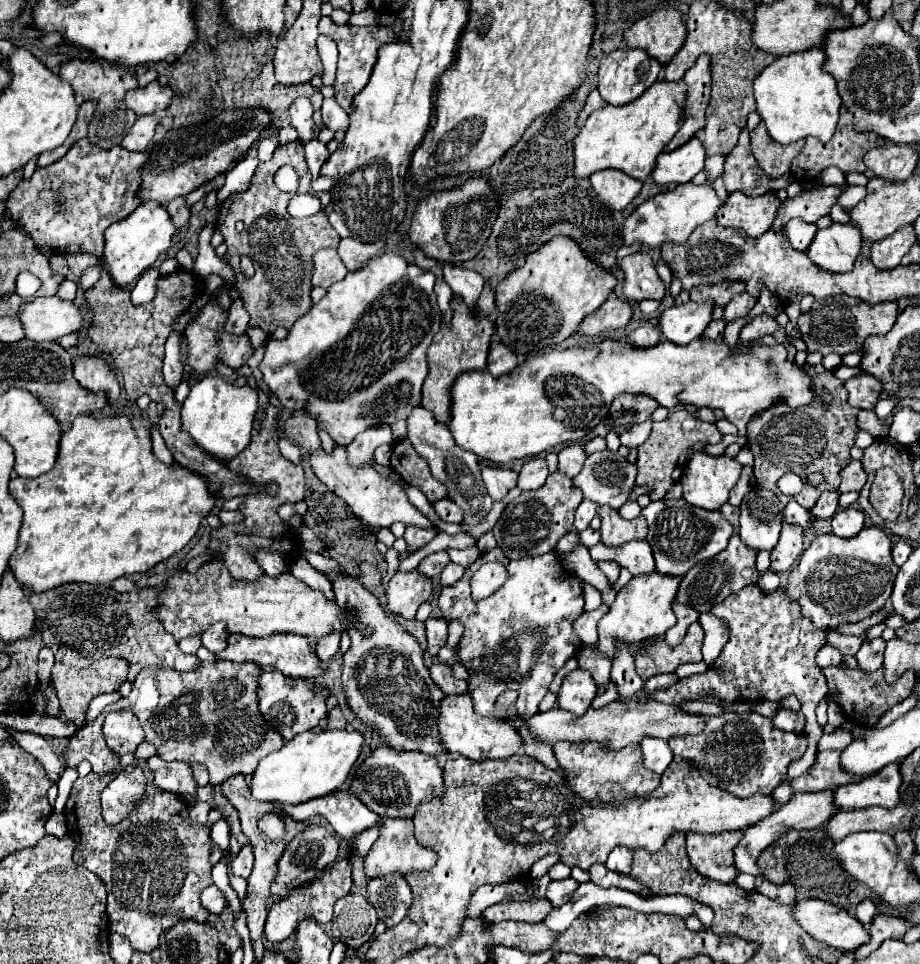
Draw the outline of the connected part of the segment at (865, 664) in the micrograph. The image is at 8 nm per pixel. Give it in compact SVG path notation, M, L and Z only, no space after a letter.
M874 638L874 640L864 640L856 660L858 660L858 668L866 674L876 672L882 666L882 654L884 654L884 646L886 642L882 638Z

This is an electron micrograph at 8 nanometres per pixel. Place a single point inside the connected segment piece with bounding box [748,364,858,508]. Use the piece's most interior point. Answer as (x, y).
(805, 440)

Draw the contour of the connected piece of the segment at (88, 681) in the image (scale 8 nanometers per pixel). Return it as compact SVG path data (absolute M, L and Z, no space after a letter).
M104 658L104 660L90 664L88 668L72 668L72 666L56 664L52 668L52 684L58 692L60 708L66 714L66 718L74 720L78 726L82 726L84 724L84 710L86 710L88 702L98 694L116 692L126 682L126 674L128 674L128 662L122 658Z

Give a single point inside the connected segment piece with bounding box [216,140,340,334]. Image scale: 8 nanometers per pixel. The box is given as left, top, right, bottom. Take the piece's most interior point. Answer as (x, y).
(281, 247)

